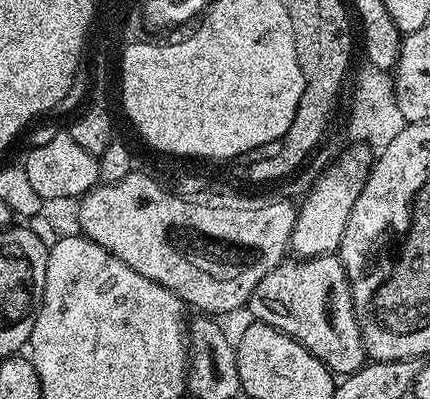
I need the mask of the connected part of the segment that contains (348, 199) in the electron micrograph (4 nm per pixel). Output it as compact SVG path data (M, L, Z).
M350 145L335 163L331 162L326 170L319 174L314 188L301 200L296 225L292 229L289 250L297 258L311 259L337 252L344 237L344 229L348 225L348 217L352 213L352 205L356 205L356 197L360 197L364 189L371 166L371 148L366 145Z

